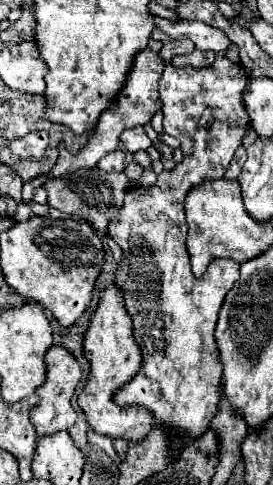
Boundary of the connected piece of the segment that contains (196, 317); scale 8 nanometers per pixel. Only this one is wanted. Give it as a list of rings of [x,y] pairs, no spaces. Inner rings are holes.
[[[224,53],[216,55],[216,63],[210,67],[184,67],[176,69],[166,65],[160,77],[160,101],[164,113],[164,131],[180,141],[180,149],[184,151],[184,159],[170,171],[162,171],[158,175],[156,185],[152,187],[130,187],[126,193],[122,211],[118,221],[110,223],[110,237],[122,247],[122,261],[116,271],[116,287],[124,297],[124,307],[134,323],[134,339],[142,349],[142,367],[138,375],[130,383],[120,387],[114,393],[114,401],[120,407],[128,405],[144,405],[154,413],[156,423],[166,423],[186,439],[192,441],[200,437],[210,419],[216,415],[216,407],[220,401],[222,387],[222,363],[218,357],[218,345],[214,339],[214,329],[218,323],[218,311],[222,301],[232,289],[232,285],[240,279],[240,265],[232,259],[214,259],[207,271],[196,279],[186,251],[186,221],[184,221],[184,197],[192,185],[200,181],[218,179],[226,173],[234,151],[242,145],[242,137],[250,129],[248,113],[242,103],[246,75],[240,65],[232,65]]]

